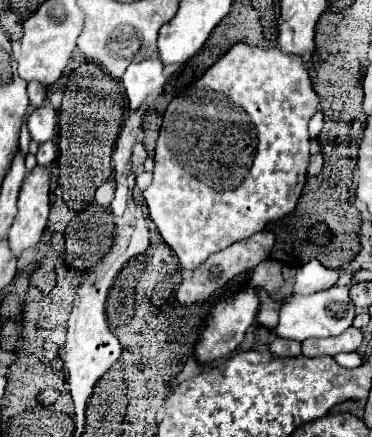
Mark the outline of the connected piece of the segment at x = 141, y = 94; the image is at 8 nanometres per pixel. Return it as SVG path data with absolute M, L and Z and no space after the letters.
M151 57L141 63L131 63L121 81L129 99L129 107L137 109L151 93L159 93L163 89L163 63L159 57Z

